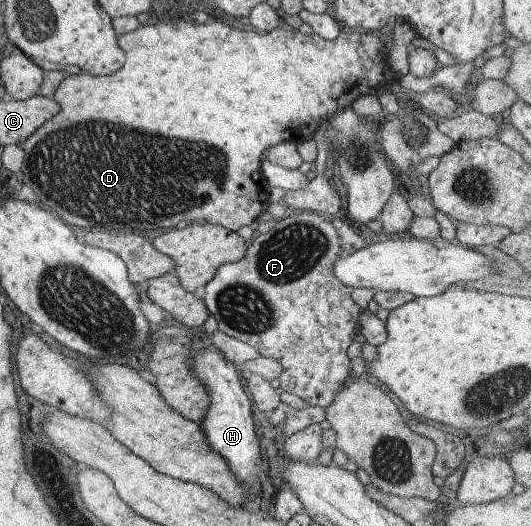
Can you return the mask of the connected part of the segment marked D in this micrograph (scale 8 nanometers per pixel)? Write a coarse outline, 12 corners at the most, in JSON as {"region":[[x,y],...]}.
{"region":[[140,25],[21,144],[65,223],[236,232],[369,31]]}

